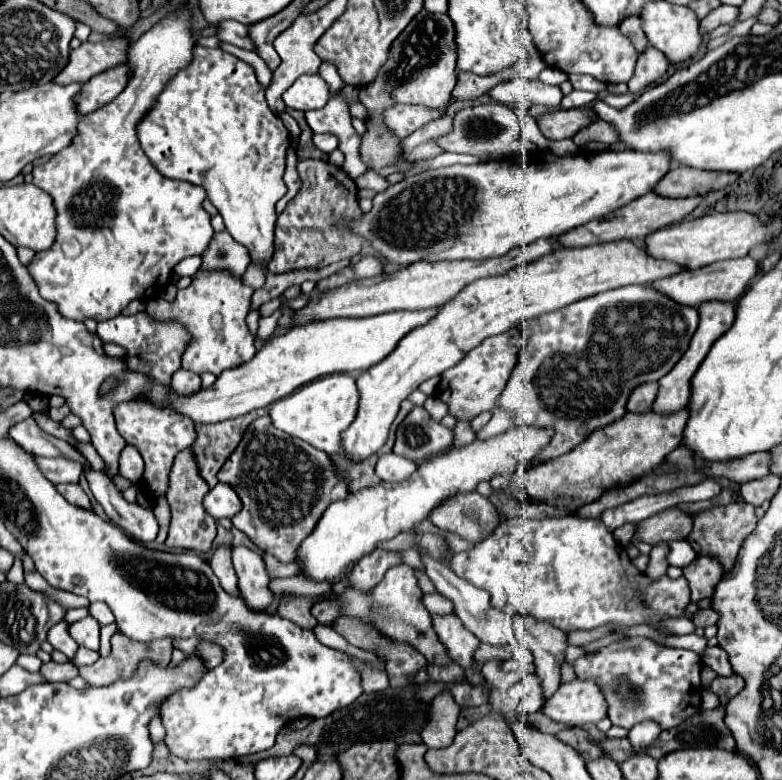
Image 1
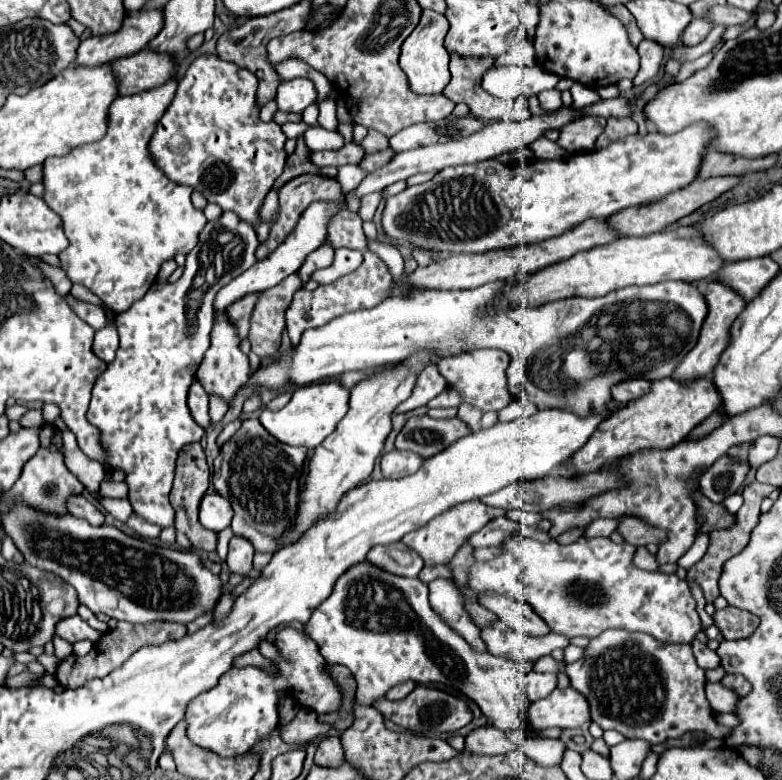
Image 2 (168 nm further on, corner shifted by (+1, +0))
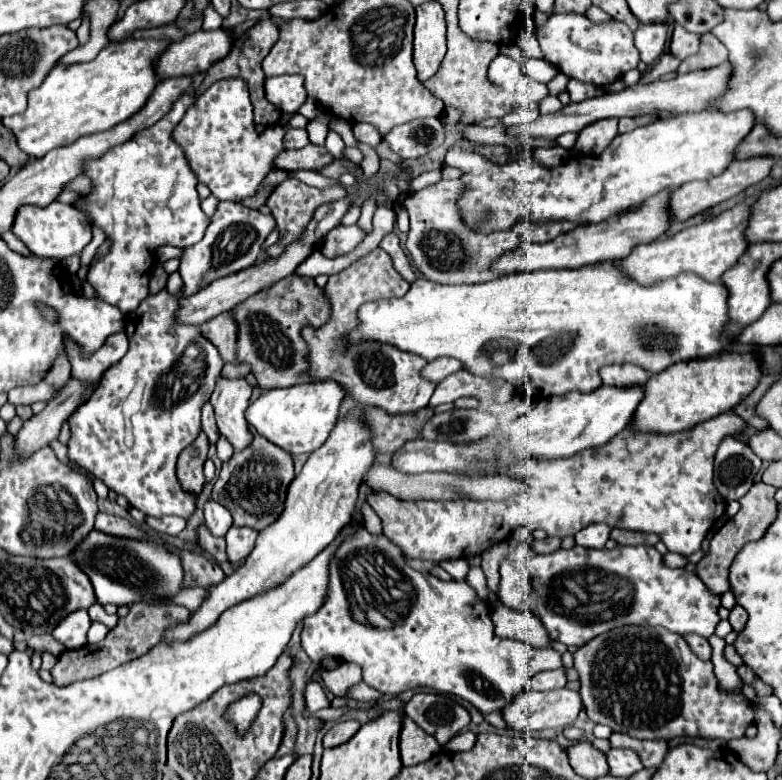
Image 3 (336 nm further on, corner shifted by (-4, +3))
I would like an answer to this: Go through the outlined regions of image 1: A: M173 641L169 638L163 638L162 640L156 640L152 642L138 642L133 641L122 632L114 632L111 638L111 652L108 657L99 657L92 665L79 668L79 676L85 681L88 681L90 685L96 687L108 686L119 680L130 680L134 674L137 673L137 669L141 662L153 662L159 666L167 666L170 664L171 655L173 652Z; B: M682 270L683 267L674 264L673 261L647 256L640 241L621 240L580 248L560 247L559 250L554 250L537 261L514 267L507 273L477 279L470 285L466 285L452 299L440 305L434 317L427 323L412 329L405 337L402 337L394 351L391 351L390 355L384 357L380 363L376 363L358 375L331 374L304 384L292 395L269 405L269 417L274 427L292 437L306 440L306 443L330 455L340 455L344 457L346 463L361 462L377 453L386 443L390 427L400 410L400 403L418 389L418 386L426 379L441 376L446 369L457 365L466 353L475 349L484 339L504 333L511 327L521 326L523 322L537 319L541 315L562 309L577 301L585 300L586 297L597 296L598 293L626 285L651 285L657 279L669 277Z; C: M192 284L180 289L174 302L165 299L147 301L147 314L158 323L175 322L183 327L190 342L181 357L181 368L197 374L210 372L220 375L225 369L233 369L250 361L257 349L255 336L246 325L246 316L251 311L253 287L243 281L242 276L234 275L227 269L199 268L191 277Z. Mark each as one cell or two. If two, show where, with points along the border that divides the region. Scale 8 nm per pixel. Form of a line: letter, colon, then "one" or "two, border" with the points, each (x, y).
A: one
B: two, border (356, 375), (355, 382), (359, 393), (359, 404), (353, 421), (341, 433), (344, 456)
C: one

